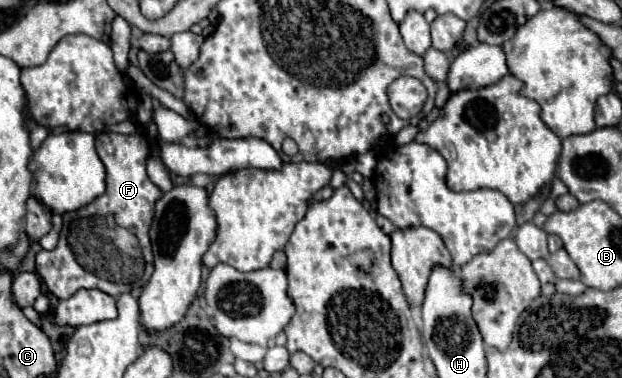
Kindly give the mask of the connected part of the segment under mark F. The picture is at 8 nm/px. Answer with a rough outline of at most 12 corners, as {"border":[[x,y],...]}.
{"border":[[99,133],[107,189],[79,217],[135,227],[153,273],[149,225],[161,197],[145,171],[145,135]]}

